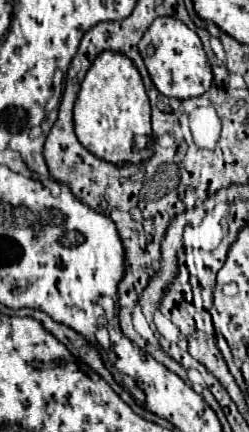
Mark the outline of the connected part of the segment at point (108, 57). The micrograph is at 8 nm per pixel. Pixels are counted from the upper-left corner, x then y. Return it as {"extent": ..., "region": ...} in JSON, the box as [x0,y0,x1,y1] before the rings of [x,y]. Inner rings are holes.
{"extent":[73,52,153,164],"region":[[[103,52],[97,56],[93,66],[89,68],[85,80],[81,82],[81,90],[75,102],[73,110],[73,122],[75,122],[75,134],[79,142],[89,148],[89,152],[101,160],[109,160],[109,164],[141,164],[153,156],[153,136],[151,136],[151,108],[149,98],[143,88],[141,74],[137,72],[135,64],[117,52]]]}

